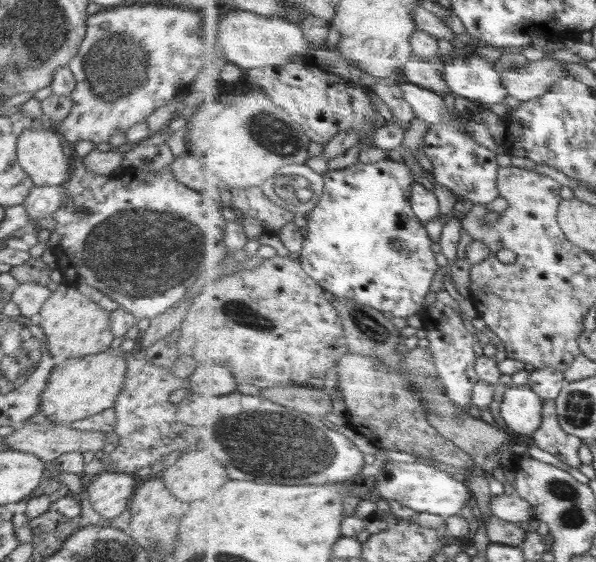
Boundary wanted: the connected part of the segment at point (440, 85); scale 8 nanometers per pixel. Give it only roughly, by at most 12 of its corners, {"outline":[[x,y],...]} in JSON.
{"outline":[[414,55],[402,68],[408,83],[452,93],[442,60]]}

